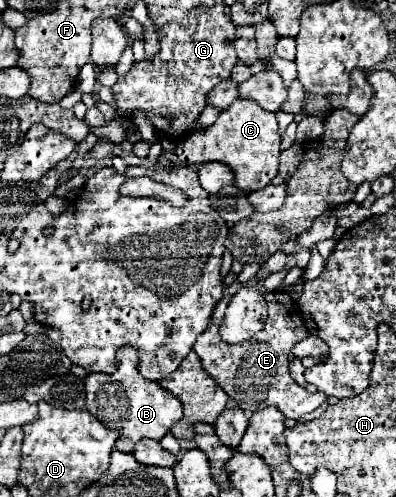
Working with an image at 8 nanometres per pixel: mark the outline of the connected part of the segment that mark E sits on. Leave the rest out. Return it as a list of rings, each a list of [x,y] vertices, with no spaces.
[[[267,292],[265,298],[270,306],[270,318],[266,326],[260,330],[260,334],[240,344],[226,344],[218,334],[224,308],[227,308],[226,300],[222,298],[214,308],[212,324],[204,330],[204,334],[196,338],[194,352],[198,354],[202,368],[208,372],[208,376],[214,378],[214,382],[236,402],[252,406],[256,404],[254,408],[276,406],[284,416],[298,418],[302,414],[314,412],[326,400],[324,394],[310,394],[288,376],[288,354],[296,342],[308,336],[308,328],[300,316],[300,308],[286,292]]]

